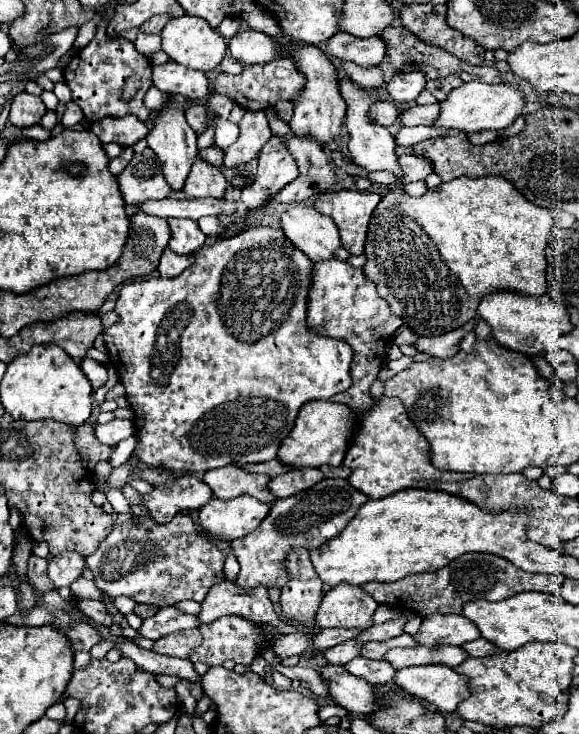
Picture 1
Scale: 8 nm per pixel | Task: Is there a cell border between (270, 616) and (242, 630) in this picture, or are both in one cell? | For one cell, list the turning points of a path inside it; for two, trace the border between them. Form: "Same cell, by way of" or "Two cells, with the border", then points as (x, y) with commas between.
Two cells, with the border (201, 624), (213, 623), (214, 621), (221, 619), (222, 617), (230, 615), (244, 617), (244, 619), (247, 619), (248, 621), (261, 624)

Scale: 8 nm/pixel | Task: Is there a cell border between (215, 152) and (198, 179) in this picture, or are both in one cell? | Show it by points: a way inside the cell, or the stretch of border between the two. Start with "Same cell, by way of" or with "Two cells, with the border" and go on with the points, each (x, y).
Two cells, with the border (197, 156), (200, 156), (204, 161), (211, 163), (212, 165), (214, 165), (214, 167), (220, 168)

